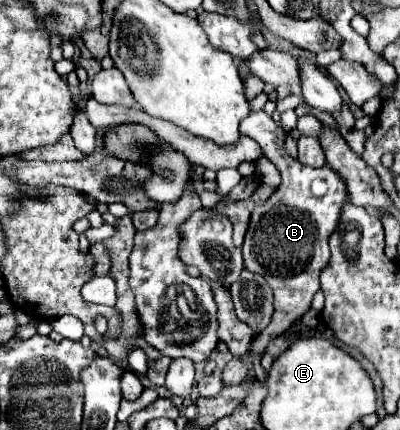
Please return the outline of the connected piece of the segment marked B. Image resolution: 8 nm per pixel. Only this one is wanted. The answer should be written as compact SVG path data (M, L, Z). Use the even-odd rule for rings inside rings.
M294 109L282 113L280 123L276 123L264 111L250 113L240 123L240 133L258 141L264 155L278 167L282 183L268 201L264 201L252 211L250 227L246 231L242 245L244 267L248 267L252 273L264 275L274 291L274 317L270 325L252 339L250 355L246 359L234 357L224 367L222 377L226 385L236 385L244 381L244 377L252 371L252 357L256 357L256 353L262 355L272 339L288 331L310 309L312 297L320 291L320 273L330 261L328 239L340 223L344 205L350 203L344 179L330 165L324 165L320 169L304 167L298 161L292 161L288 155L284 155L286 136L295 128Z

